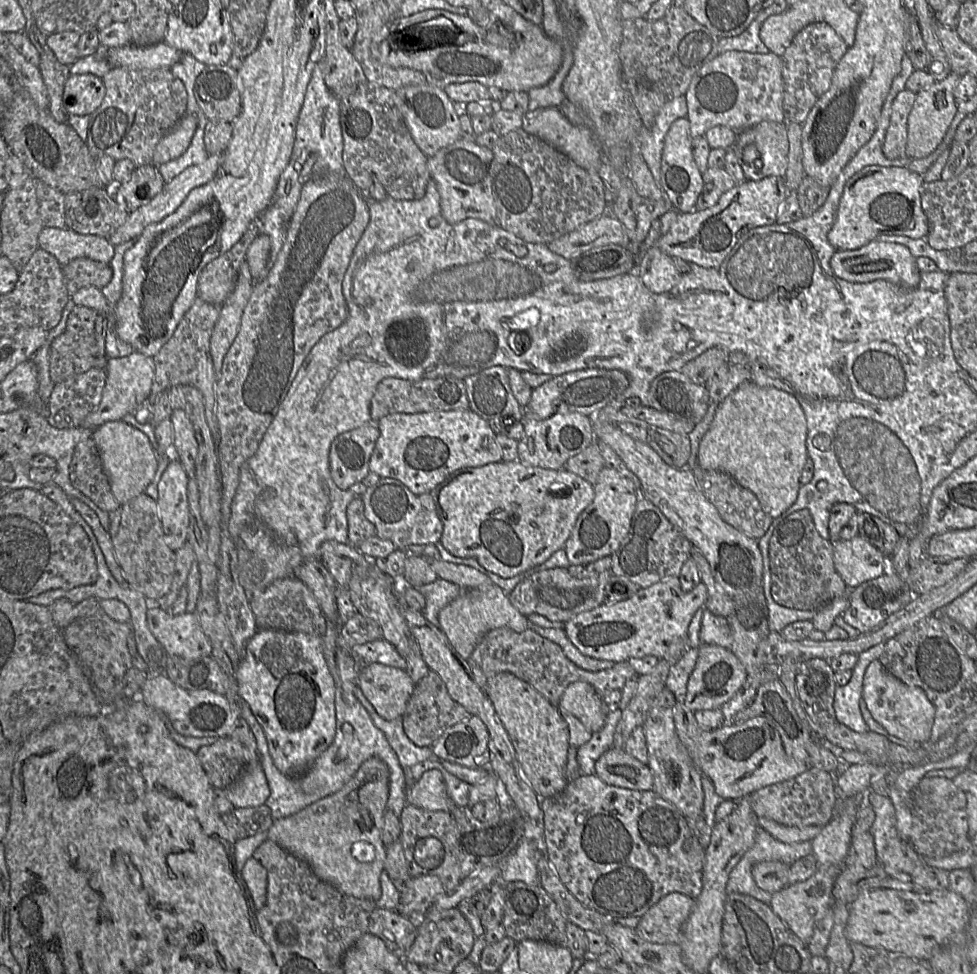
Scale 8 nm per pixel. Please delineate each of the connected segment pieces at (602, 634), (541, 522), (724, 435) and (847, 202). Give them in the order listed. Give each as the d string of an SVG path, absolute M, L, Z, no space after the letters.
M667 577L648 588L639 589L627 600L612 605L602 604L578 614L565 622L563 629L573 645L591 658L619 663L627 662L630 658L655 656L674 665L689 649L689 624L695 612L704 607L706 600L707 587L704 583L699 583L690 592L683 592L678 577Z
M516 460L512 462L501 461L490 463L481 467L462 468L436 486L430 492L430 495L434 500L437 514L443 524L443 532L440 543L445 547L445 549L453 556L477 560L483 568L502 578L512 578L544 563L557 550L564 549L565 543L575 526L577 518L583 510L591 504L594 499L595 492L592 484L565 469L551 470L533 467Z
M753 381L742 383L717 406L714 419L702 438L697 464L703 470L729 474L758 498L762 510L773 519L782 515L797 499L800 476L808 459L807 421L798 400L775 387L760 387Z
M866 166L845 184L835 221L827 234L836 251L858 249L879 236L926 239L928 220L921 207L922 175L906 167Z

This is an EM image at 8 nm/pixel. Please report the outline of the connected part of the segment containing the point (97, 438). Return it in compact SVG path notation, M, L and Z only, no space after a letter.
M118 420L107 422L96 428L91 438L97 446L111 491L118 503L120 505L126 504L145 493L158 469L157 453L148 437L123 420Z

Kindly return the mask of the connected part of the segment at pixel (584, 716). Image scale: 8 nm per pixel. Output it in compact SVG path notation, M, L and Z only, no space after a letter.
M576 681L564 691L558 705L579 719L590 733L596 733L604 726L607 712L603 699L589 683Z

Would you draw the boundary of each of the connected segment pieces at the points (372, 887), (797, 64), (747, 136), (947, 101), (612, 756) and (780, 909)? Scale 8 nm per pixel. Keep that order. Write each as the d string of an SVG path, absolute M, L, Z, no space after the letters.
M379 758L365 760L354 776L336 793L306 806L299 812L273 821L267 839L305 861L321 880L346 895L377 901L381 896L380 875L384 870L386 847L381 839L383 815L389 796L389 768Z
M815 22L800 30L781 56L783 113L786 122L800 125L817 100L829 89L834 70L849 46L826 22Z
M762 121L751 128L742 130L738 133L733 149L746 181L758 181L768 176L784 178L789 151L786 123Z
M950 73L946 78L935 80L930 87L916 94L907 120L906 155L910 159L927 157L942 142L957 111L953 92L960 78L960 75Z
M611 747L595 763L595 775L608 785L636 791L652 791L654 779L648 765Z
M818 869L813 876L804 882L786 886L772 895L770 907L782 922L805 944L807 944L814 931L814 927L833 907L832 890L836 878L827 872Z

